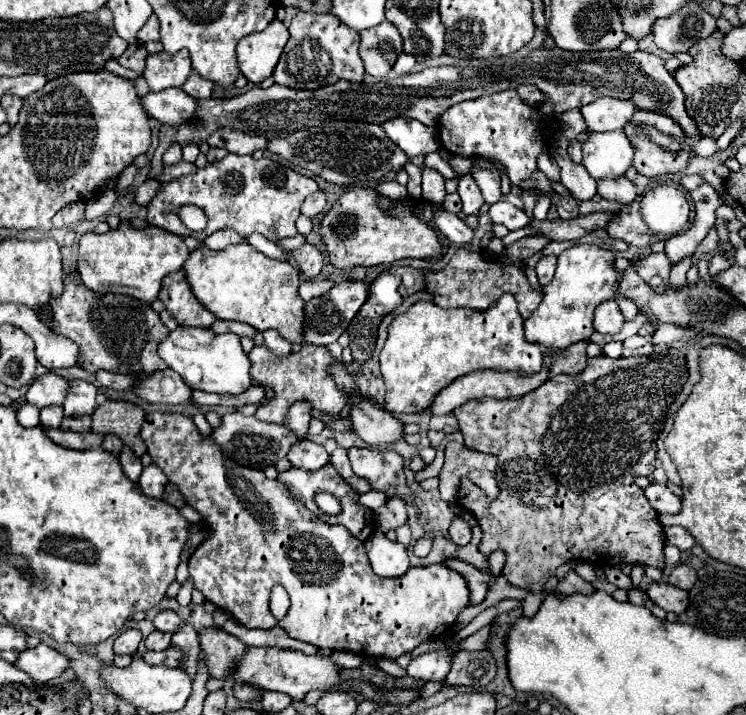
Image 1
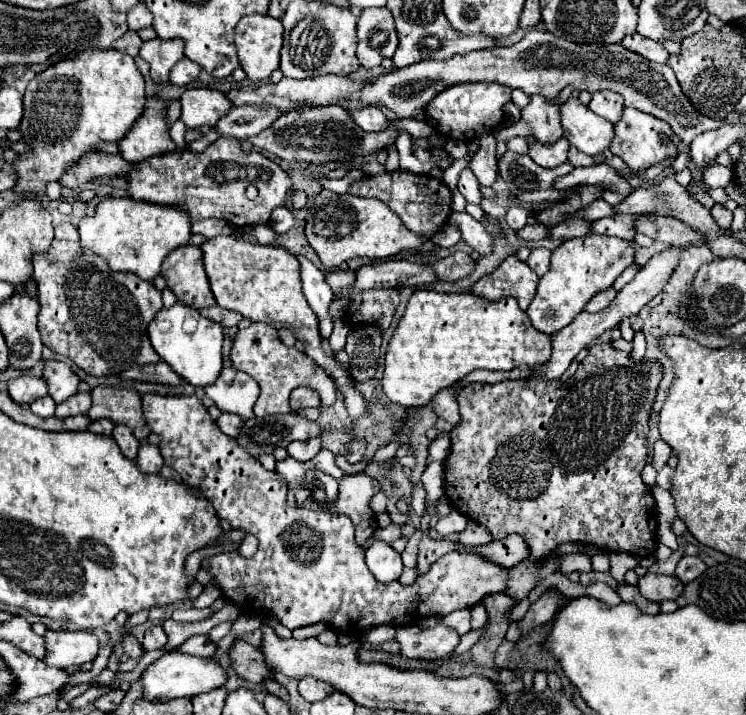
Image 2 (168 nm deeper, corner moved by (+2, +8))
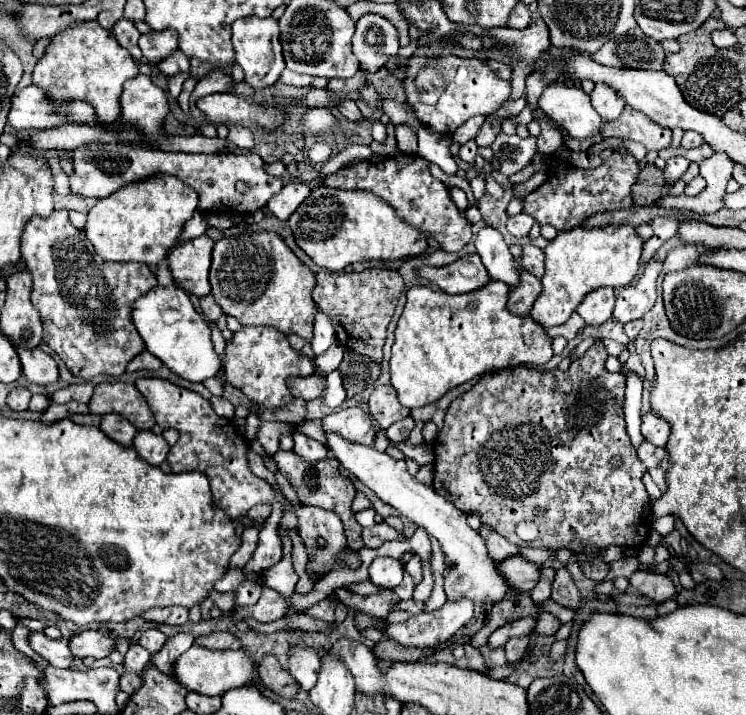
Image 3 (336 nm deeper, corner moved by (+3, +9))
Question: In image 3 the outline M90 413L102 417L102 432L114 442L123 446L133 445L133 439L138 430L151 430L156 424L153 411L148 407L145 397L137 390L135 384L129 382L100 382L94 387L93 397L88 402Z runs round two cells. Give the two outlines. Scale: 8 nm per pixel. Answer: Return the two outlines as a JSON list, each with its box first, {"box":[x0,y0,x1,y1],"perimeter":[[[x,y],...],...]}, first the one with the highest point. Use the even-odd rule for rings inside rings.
[{"box":[88,381,156,430],"perimeter":[[[123,381],[98,383],[94,387],[88,408],[90,413],[101,417],[110,413],[120,414],[137,430],[151,430],[156,424],[153,411],[134,383]]]},{"box":[98,413,137,446],"perimeter":[[[117,413],[105,414],[102,416],[101,425],[98,426],[102,432],[114,442],[123,446],[133,445],[133,439],[137,434],[135,426],[126,420],[124,416]]]}]

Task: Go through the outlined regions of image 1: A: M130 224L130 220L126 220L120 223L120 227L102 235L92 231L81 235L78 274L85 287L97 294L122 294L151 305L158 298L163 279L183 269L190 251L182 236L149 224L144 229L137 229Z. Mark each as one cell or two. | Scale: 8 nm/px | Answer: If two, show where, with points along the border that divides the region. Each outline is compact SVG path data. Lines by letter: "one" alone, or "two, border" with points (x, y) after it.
A: one

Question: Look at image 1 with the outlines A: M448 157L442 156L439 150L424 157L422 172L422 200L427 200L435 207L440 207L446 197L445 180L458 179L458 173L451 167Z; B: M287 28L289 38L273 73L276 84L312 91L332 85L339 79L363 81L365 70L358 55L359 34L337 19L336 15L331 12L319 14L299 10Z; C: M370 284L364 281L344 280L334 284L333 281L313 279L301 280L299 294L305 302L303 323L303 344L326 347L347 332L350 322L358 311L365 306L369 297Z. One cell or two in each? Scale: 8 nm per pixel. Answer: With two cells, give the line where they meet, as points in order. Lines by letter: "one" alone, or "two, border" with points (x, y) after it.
A: two, border (424, 166), (434, 168), (444, 180)
B: one
C: two, border (335, 284), (323, 294), (314, 296), (305, 302)

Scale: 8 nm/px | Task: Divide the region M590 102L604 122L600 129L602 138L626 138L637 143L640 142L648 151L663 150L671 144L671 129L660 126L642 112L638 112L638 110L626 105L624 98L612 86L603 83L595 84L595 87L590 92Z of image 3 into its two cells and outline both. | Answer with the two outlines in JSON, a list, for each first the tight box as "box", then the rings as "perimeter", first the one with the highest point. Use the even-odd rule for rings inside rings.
[{"box":[590,83,626,122],"perimeter":[[[598,83],[590,92],[590,102],[603,122],[615,120],[623,113],[626,102],[617,90],[607,84]]]},{"box":[600,106,672,151],"perimeter":[[[624,106],[623,113],[615,120],[604,122],[600,133],[602,138],[621,138],[640,142],[648,151],[668,148],[672,141],[671,129],[665,128],[638,112],[631,106]]]}]

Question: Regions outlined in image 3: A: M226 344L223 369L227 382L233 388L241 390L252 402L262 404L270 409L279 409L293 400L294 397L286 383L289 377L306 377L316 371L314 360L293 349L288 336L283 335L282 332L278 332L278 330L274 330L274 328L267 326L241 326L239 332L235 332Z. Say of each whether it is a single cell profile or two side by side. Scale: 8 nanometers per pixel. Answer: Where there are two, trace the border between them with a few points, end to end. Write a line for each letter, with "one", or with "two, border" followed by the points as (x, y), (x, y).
A: one

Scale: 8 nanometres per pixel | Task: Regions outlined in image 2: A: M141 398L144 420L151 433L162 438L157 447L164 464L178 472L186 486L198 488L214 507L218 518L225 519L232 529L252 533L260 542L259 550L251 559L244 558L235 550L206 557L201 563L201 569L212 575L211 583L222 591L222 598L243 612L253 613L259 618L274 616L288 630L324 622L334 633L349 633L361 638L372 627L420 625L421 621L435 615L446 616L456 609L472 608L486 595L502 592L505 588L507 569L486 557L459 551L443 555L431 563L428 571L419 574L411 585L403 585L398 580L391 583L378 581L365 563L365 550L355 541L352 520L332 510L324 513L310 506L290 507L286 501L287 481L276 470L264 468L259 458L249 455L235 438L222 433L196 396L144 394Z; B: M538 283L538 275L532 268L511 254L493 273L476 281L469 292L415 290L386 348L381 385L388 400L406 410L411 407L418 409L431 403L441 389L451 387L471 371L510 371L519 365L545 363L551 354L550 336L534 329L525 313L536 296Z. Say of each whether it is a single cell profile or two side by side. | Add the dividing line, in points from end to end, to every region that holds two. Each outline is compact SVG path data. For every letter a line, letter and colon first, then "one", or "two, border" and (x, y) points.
A: one
B: two, border (469, 292), (490, 300), (507, 295), (512, 296), (525, 311)

